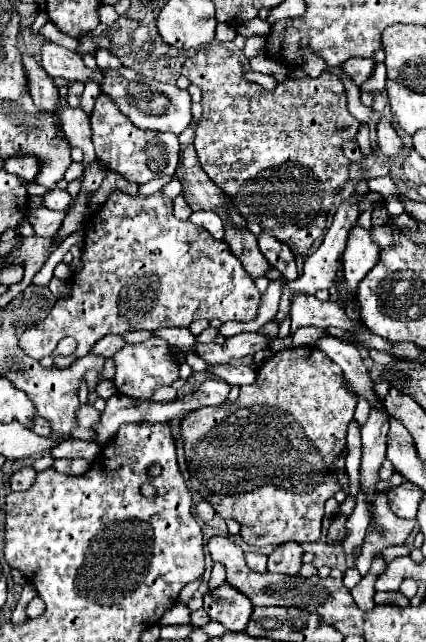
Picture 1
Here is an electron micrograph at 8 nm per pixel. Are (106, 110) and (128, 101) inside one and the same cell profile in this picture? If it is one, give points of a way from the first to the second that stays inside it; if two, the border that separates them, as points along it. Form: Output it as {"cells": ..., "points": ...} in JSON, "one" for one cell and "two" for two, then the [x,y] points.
{"cells":"two","points":[[102,93],[112,97],[113,101],[117,102],[120,112],[125,114],[125,117],[128,117],[129,121],[132,121],[133,125],[138,127]]}

